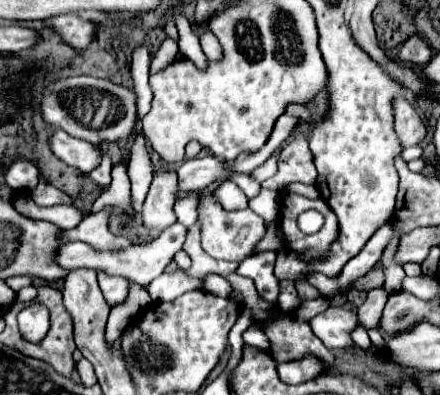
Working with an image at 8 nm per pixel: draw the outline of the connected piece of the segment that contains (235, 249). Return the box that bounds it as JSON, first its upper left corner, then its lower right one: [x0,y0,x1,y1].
[198,196,266,262]

